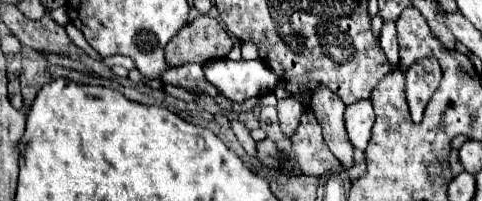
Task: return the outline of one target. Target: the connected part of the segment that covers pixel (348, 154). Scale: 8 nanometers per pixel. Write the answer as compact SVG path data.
M317 87L317 91L311 97L311 109L323 127L323 137L325 137L327 147L341 161L345 169L351 169L353 167L353 145L345 133L343 101L329 89Z

